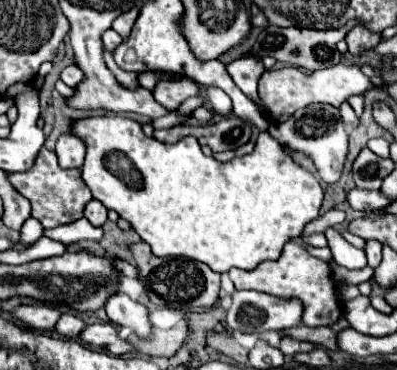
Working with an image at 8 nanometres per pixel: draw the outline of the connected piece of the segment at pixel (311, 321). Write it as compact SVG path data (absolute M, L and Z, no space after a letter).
M285 243L283 251L281 251L281 257L277 261L263 261L251 271L231 269L229 277L231 277L231 281L235 283L237 289L253 289L253 291L271 293L271 295L277 295L277 297L297 297L297 299L301 299L303 305L305 305L303 323L309 325L309 327L331 325L341 315L337 295L335 295L335 285L331 281L329 263L309 255L303 247L299 247L295 243Z

